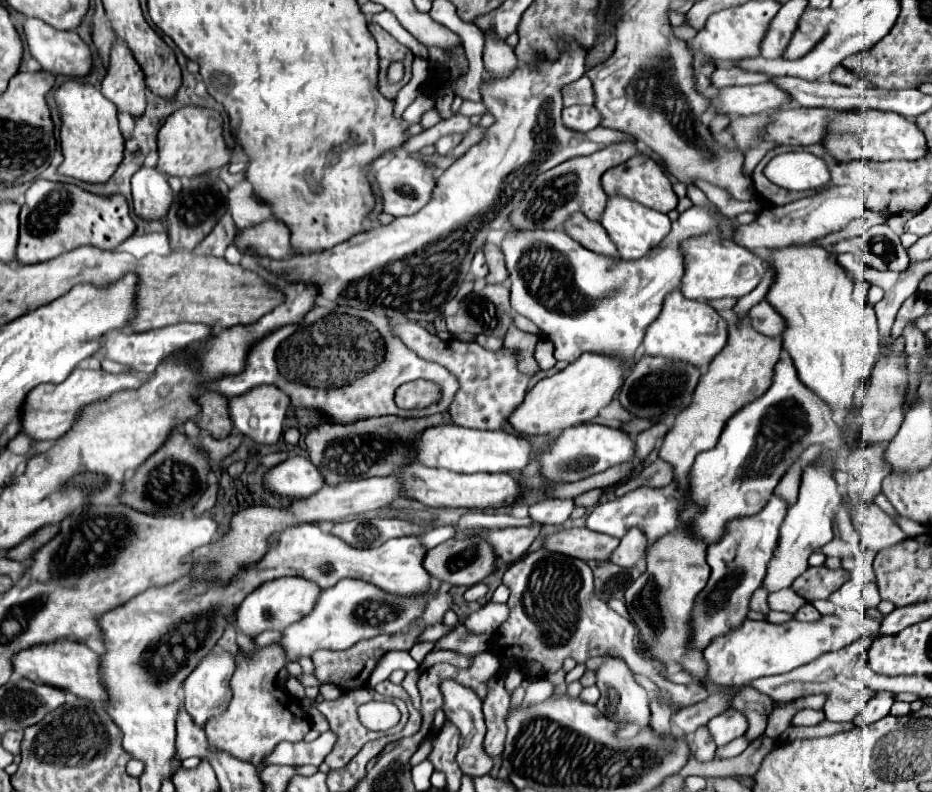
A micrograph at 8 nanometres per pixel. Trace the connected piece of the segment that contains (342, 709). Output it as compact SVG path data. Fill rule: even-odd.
M357 688L357 690L347 690L347 692L343 692L337 700L323 700L323 702L317 702L317 700L313 700L311 704L313 704L313 708L317 708L321 714L325 714L325 718L329 720L329 724L331 724L331 730L339 736L339 740L337 740L337 746L335 746L335 750L327 756L327 760L325 760L325 764L329 766L329 768L343 768L359 750L361 750L361 746L365 746L367 742L371 742L371 740L375 740L375 738L381 738L381 732L371 732L371 730L367 730L365 726L361 726L361 722L359 722L359 716L357 716L357 708L361 706L361 704L365 704L365 702L371 702L371 700L383 700L383 696L381 694L377 694L373 688Z

